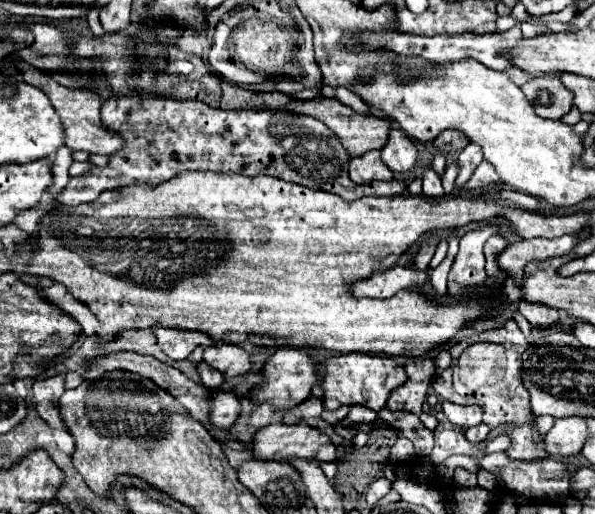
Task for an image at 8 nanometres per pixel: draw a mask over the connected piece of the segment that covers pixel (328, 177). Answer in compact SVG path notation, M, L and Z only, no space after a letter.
M110 97L102 105L102 123L114 133L122 133L126 141L124 149L116 155L110 155L110 163L106 167L92 167L90 171L82 173L68 181L62 193L56 197L60 205L80 205L94 201L102 191L114 191L128 187L132 183L150 183L158 185L168 181L170 177L182 171L214 171L214 173L238 173L238 175L270 175L282 177L284 181L294 181L296 185L306 185L312 189L324 189L342 199L358 199L364 195L376 197L396 197L406 193L406 185L402 181L390 183L366 183L356 185L348 173L348 153L344 151L338 137L328 129L322 121L306 115L296 115L292 111L278 111L278 109L216 109L202 101L186 99L162 99L162 97Z

